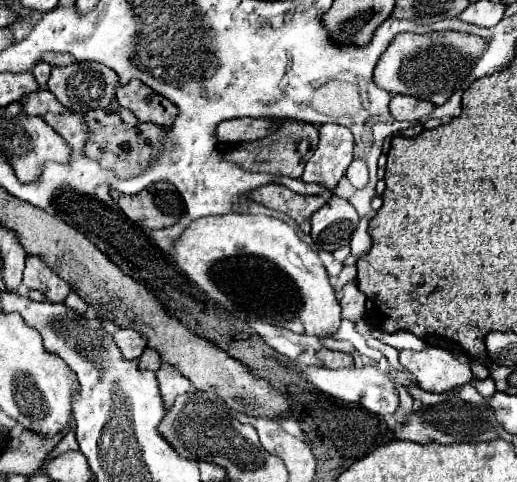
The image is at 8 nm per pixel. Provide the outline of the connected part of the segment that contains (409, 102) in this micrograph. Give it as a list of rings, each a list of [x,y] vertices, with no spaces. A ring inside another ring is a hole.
[[[458,31],[396,35],[374,69],[374,83],[384,91],[392,93],[392,101],[390,101],[392,117],[398,121],[418,121],[422,117],[428,117],[436,105],[444,105],[470,75],[472,63],[480,59],[480,53],[484,53],[486,45],[488,45],[486,39]]]

